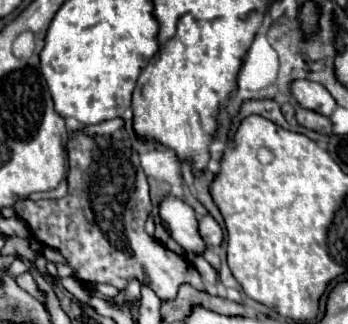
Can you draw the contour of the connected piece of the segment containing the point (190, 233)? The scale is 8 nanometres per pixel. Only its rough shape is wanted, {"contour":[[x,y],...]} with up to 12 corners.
{"contour":[[164,197],[158,215],[186,251],[206,249],[194,209]]}

